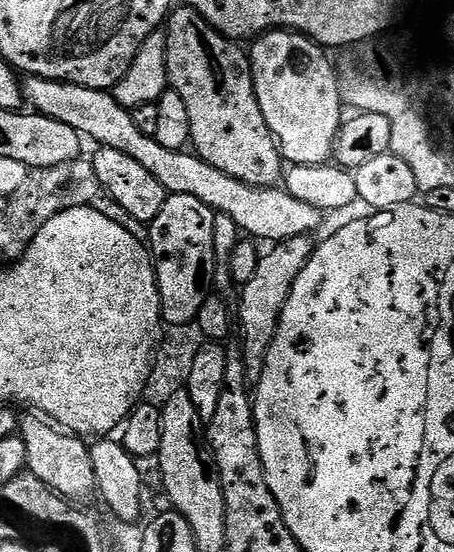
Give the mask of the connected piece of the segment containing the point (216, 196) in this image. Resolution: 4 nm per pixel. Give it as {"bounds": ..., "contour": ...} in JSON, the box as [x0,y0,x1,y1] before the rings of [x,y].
{"bounds":[20,76,324,243],"contour":[[[27,76],[20,86],[25,104],[33,112],[43,113],[48,119],[56,119],[56,123],[72,127],[83,138],[91,137],[95,146],[132,155],[132,159],[136,159],[144,171],[156,175],[156,183],[165,187],[167,194],[193,195],[210,209],[228,215],[228,219],[232,219],[232,223],[236,223],[243,234],[251,233],[265,243],[277,243],[317,234],[317,229],[324,221],[319,209],[292,199],[285,188],[245,185],[216,171],[216,167],[204,163],[193,152],[160,147],[154,136],[147,130],[145,133],[134,122],[135,114],[119,104],[105,89],[89,89],[67,81],[31,76]]]}

